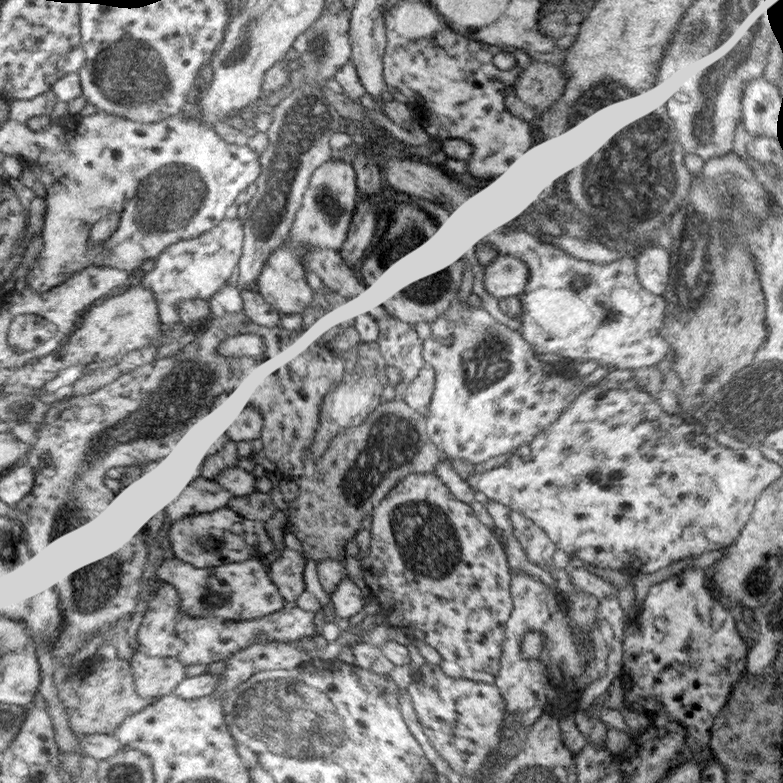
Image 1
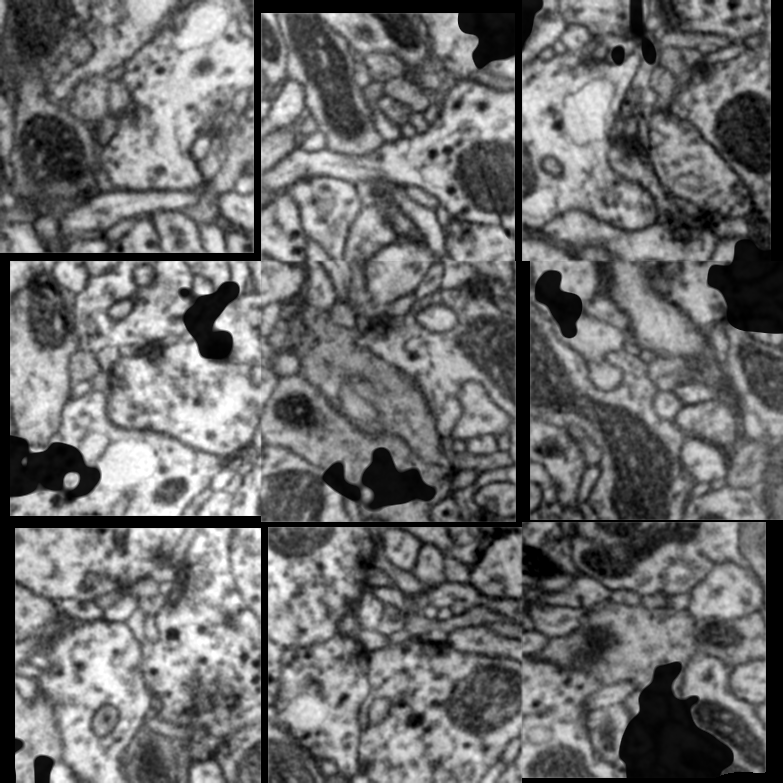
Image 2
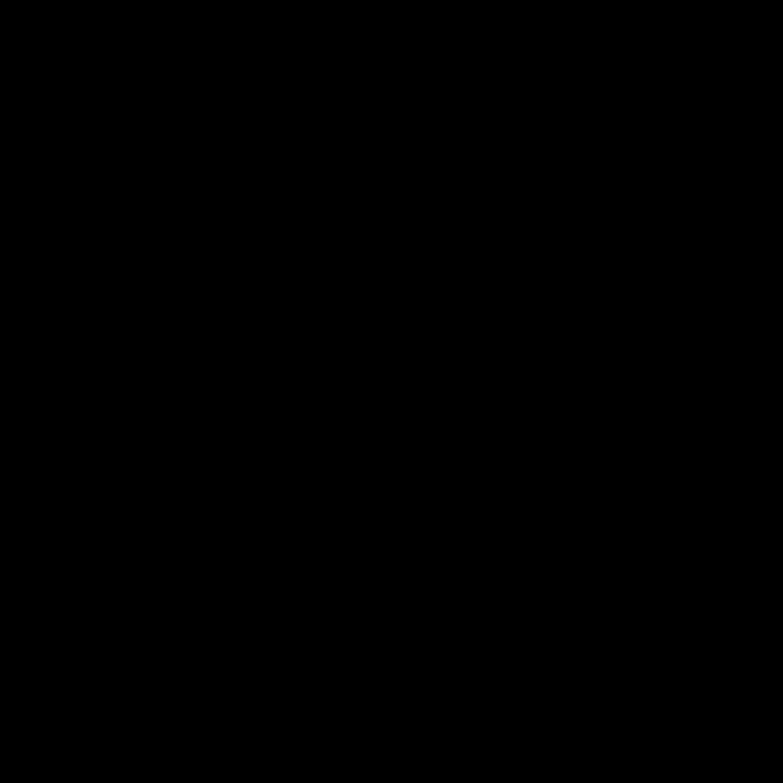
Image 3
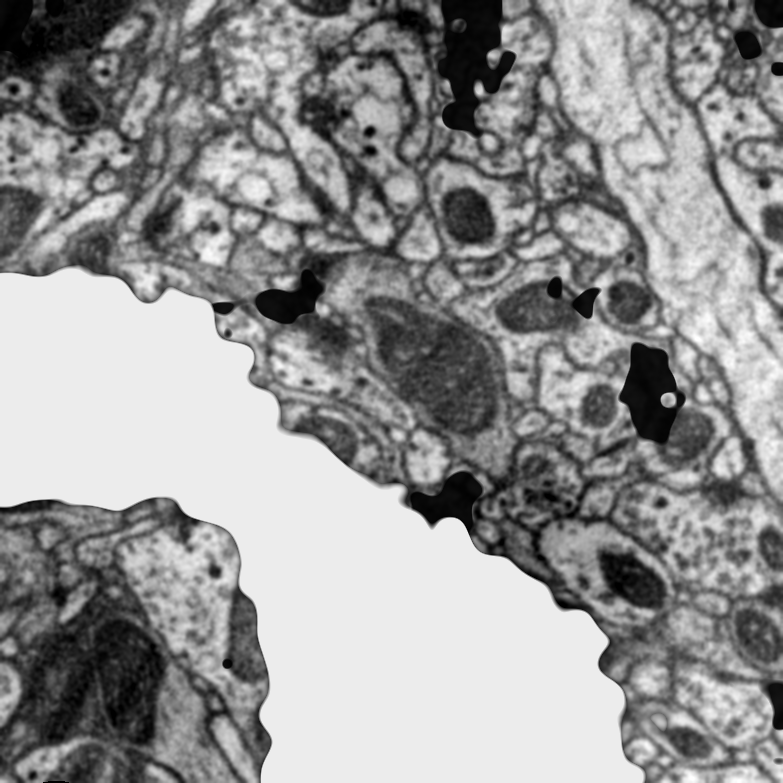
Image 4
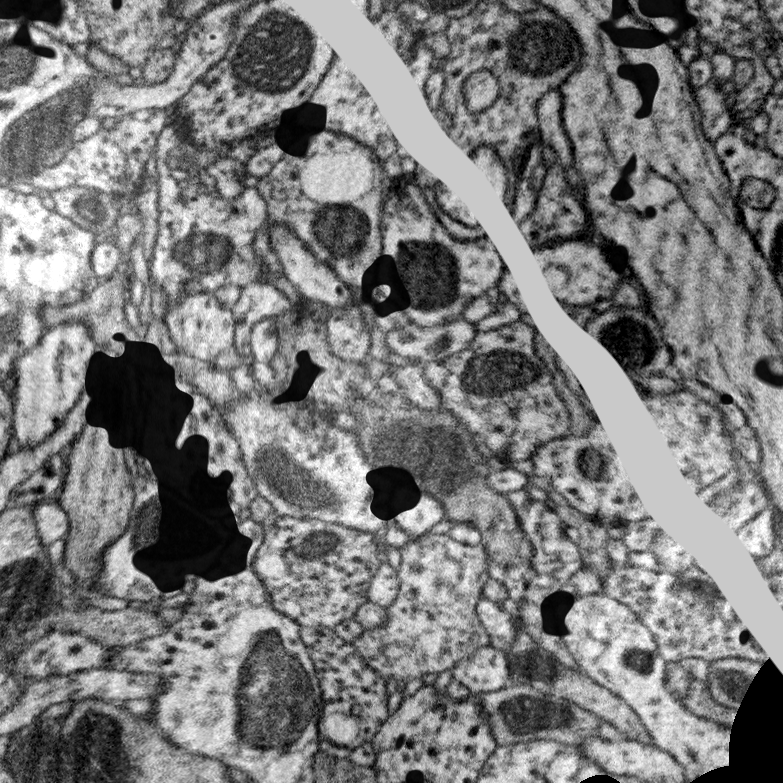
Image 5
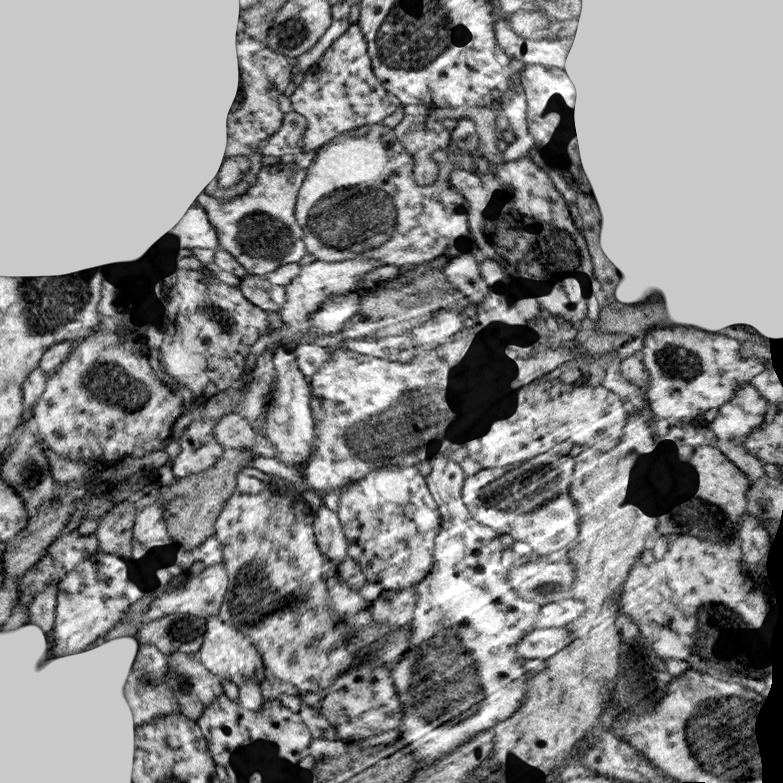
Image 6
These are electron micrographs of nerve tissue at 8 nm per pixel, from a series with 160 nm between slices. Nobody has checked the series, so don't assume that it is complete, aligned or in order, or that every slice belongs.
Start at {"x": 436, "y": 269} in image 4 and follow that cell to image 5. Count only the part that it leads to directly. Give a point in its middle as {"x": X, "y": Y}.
{"x": 409, "y": 376}

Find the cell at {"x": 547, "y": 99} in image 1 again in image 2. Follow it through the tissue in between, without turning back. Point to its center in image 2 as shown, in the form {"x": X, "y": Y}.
{"x": 89, "y": 103}

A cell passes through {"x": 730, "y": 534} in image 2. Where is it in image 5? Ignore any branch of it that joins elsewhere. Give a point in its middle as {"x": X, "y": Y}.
{"x": 699, "y": 625}

